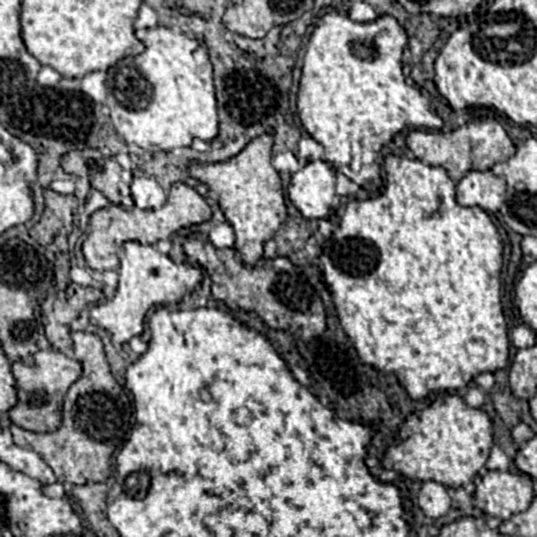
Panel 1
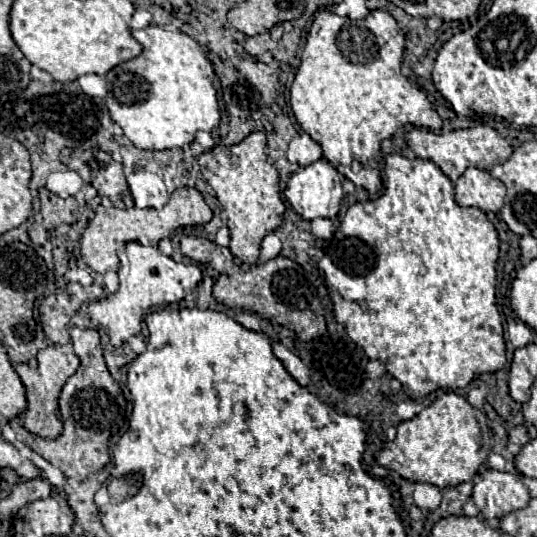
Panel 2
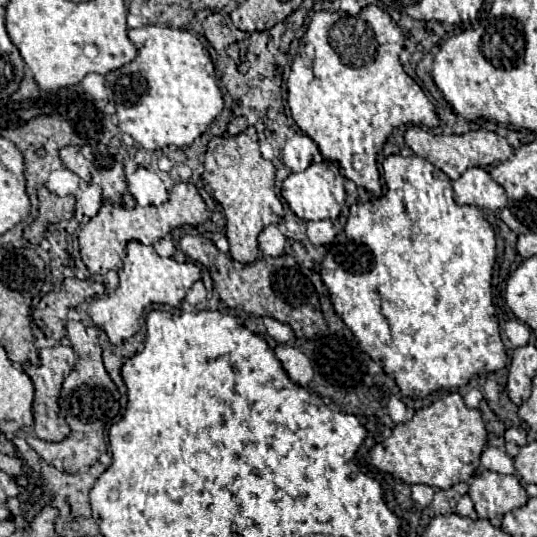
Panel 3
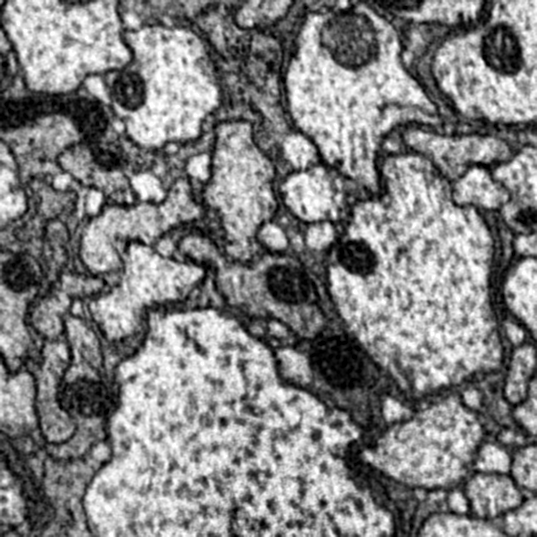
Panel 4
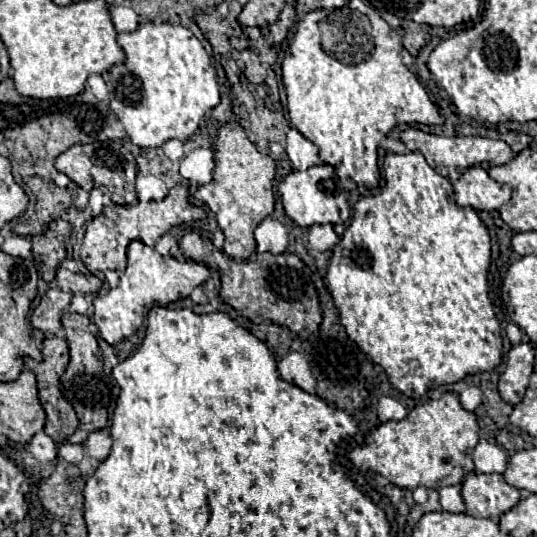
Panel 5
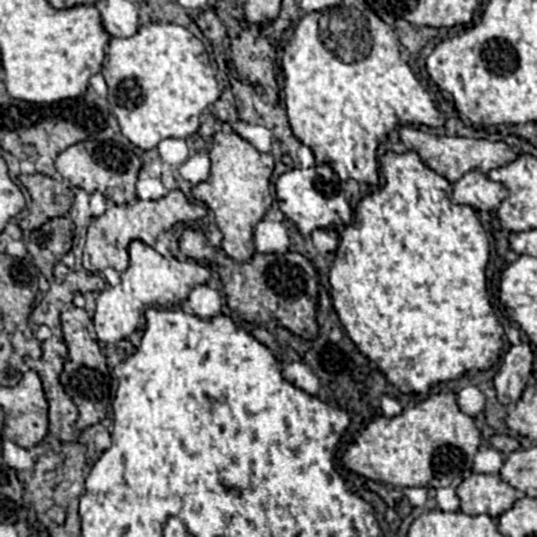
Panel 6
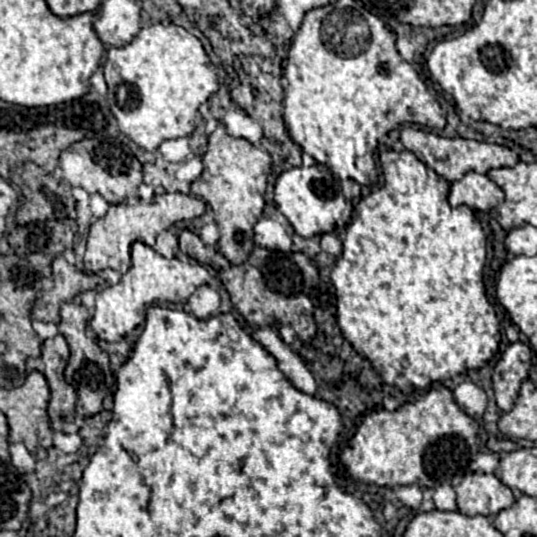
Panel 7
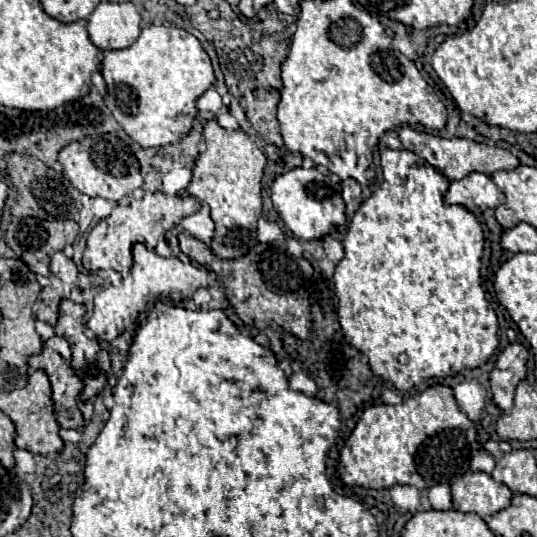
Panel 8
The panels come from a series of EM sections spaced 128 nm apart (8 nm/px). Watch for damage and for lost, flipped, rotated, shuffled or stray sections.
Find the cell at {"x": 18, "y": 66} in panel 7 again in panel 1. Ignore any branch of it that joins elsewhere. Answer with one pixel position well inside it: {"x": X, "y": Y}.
{"x": 76, "y": 35}

